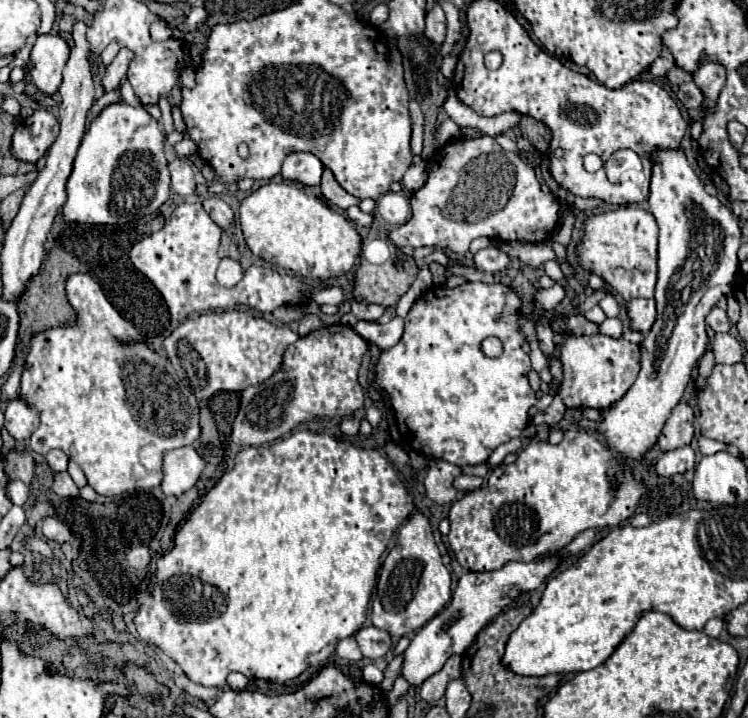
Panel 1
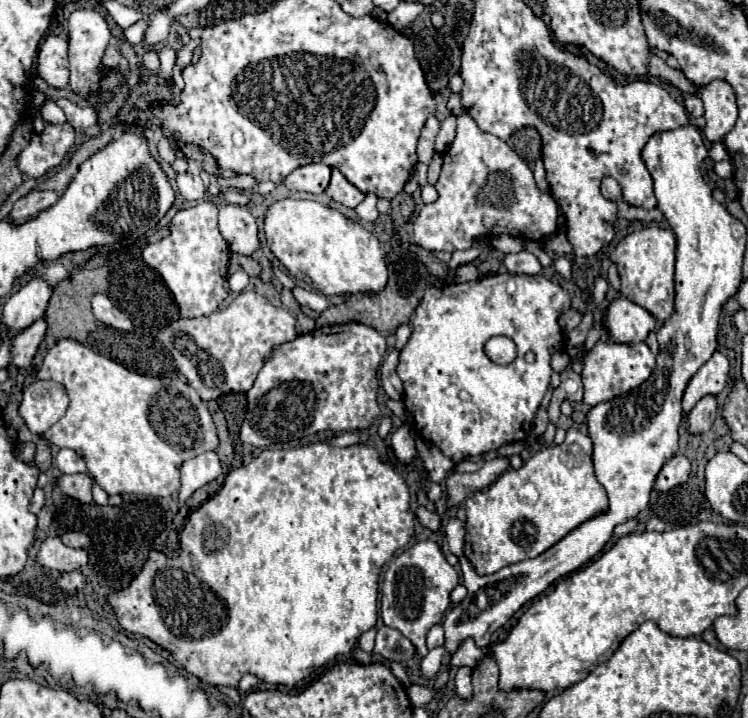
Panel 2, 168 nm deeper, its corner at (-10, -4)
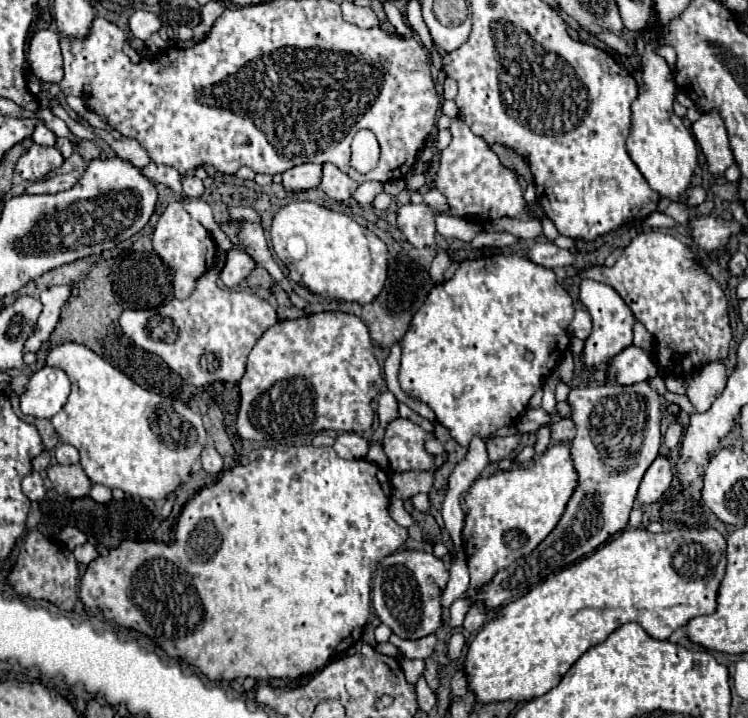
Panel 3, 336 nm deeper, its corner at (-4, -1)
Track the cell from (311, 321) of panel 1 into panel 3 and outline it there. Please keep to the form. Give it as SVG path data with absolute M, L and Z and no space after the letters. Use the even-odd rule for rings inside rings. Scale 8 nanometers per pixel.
M398 255L398 257L392 257L390 259L390 267L388 267L390 275L388 275L388 281L382 289L382 293L378 295L378 299L372 303L372 307L366 307L366 305L358 305L358 303L344 303L344 301L328 301L328 303L314 303L308 304L304 308L305 315L310 313L318 313L318 311L344 311L344 313L352 313L356 317L360 317L368 331L370 331L370 337L380 345L380 347L390 347L394 345L396 341L400 341L404 337L404 333L408 331L410 327L410 321L414 317L414 313L422 307L426 295L430 293L430 289L436 285L428 271L422 267L422 265L416 265L414 259L410 259L408 255Z

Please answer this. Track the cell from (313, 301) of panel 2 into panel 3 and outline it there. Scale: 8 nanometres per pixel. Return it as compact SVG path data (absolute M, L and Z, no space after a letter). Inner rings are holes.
M240 221L244 227L242 227L242 243L246 247L246 251L256 259L256 263L260 267L264 267L272 279L284 289L284 291L290 291L290 283L288 279L284 277L284 273L280 271L280 267L276 265L276 261L272 259L272 253L268 249L268 243L266 243L266 237L264 237L264 231L260 225L254 225L254 223L248 223L248 221Z

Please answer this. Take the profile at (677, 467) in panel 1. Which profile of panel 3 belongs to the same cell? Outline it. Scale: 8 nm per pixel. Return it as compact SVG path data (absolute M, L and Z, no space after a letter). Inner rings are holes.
M658 455L640 483L636 501L640 505L650 505L658 501L660 495L670 487L670 481L672 481L672 465L666 457Z

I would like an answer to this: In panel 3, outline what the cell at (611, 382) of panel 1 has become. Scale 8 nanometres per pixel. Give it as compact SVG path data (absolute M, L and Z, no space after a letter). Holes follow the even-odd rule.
M632 345L610 361L606 373L618 385L632 385L658 375L658 369L648 351Z

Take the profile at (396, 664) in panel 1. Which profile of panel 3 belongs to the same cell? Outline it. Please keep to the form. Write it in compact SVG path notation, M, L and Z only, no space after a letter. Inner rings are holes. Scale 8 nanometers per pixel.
M396 551L378 563L372 581L372 605L378 619L402 639L422 639L442 625L442 589L450 575L444 563L426 551Z

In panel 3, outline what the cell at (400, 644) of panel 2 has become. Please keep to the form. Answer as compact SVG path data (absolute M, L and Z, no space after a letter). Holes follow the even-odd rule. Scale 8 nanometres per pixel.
M436 635L422 637L418 641L402 641L400 637L390 637L390 643L400 649L400 653L408 659L426 659L436 647Z

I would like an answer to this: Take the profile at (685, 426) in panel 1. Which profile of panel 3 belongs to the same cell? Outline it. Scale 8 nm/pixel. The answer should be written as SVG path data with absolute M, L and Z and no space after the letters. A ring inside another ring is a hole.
M722 361L710 363L706 365L706 369L700 369L698 373L694 373L688 381L688 391L686 391L686 395L694 403L694 409L700 413L706 411L726 387L726 379L728 379L728 373Z

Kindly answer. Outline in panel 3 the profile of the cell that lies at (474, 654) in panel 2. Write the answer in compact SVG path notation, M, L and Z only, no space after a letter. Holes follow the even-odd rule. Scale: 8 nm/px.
M476 603L468 613L466 613L466 619L464 619L464 629L466 631L474 631L474 629L480 629L482 627L482 623L486 621L486 609L484 609L484 605L482 603Z

